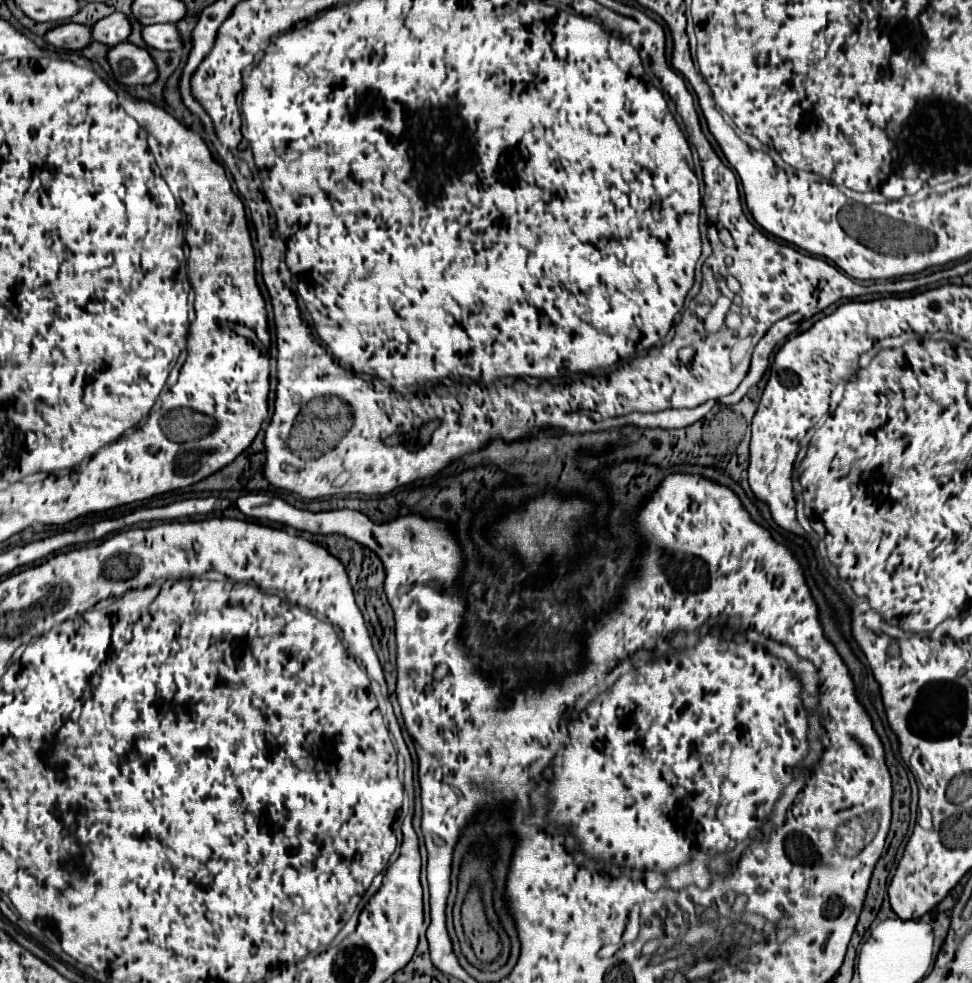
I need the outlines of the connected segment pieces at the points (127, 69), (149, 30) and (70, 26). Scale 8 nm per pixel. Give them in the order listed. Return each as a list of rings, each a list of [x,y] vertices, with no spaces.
[[[120,42],[106,52],[106,60],[114,72],[120,70],[120,84],[140,86],[156,80],[156,64],[152,62],[146,48],[130,42]]]
[[[154,24],[154,26],[144,26],[142,38],[150,48],[156,50],[176,50],[182,46],[178,30],[174,24]]]
[[[74,22],[60,24],[60,26],[56,26],[44,34],[44,42],[52,44],[60,50],[72,50],[72,52],[82,50],[92,42],[90,26],[74,24]]]

